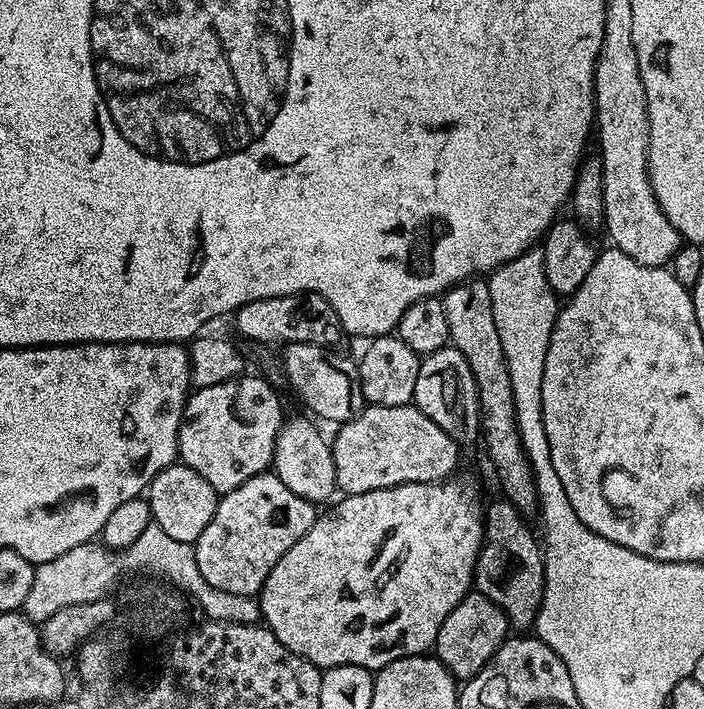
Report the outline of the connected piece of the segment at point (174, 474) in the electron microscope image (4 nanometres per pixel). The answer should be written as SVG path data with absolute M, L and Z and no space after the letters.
M177 462L170 465L169 468L162 469L148 483L146 499L152 511L153 524L162 526L162 530L166 530L166 534L170 534L170 538L175 538L177 542L195 545L196 539L202 534L202 530L206 530L206 526L210 526L210 518L214 518L218 494L214 490L214 486L210 486L210 482L206 482L206 478L202 478L202 474L198 474L198 470L190 470L190 466Z

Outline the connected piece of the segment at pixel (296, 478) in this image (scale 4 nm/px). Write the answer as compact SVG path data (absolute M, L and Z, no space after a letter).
M307 415L304 416L296 416L293 420L292 417L285 419L280 427L280 433L274 442L272 468L276 477L286 482L286 486L290 486L290 490L294 490L298 498L306 498L313 502L328 499L331 501L338 492L334 478L332 445L326 436L324 440L323 434L311 424L313 421Z

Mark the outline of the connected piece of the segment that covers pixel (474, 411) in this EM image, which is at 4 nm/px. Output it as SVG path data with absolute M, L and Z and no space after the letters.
M445 346L421 359L418 382L414 382L414 407L434 422L443 424L446 434L453 436L457 444L467 446L475 436L477 439L480 395L474 382L474 370L470 370L470 362L466 362L462 350Z

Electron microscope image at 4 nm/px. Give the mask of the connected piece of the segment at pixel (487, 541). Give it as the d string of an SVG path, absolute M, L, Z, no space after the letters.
M497 498L487 505L484 517L484 545L476 559L475 591L481 592L506 614L509 625L528 630L535 625L544 593L544 553L541 541L528 529L525 517L509 500Z

